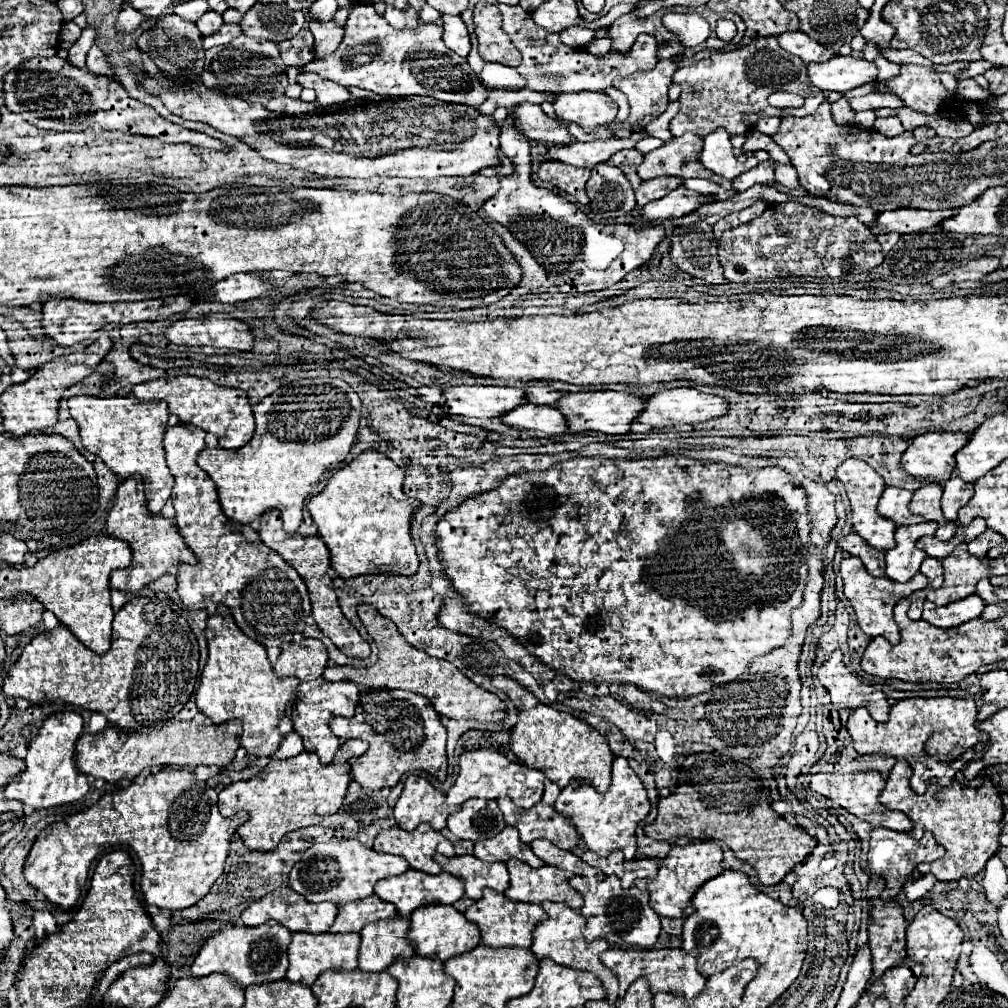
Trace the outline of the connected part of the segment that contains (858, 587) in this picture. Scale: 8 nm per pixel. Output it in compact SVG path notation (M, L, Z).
M850 556L850 558L842 560L842 564L840 564L840 576L844 580L844 596L850 600L852 608L854 608L854 612L858 616L858 624L864 630L864 634L868 634L872 638L884 636L890 644L898 644L900 642L900 632L898 632L898 626L894 622L892 610L894 610L894 606L902 598L908 598L914 592L924 590L928 586L928 578L924 578L922 572L918 572L914 578L910 578L904 584L892 582L890 578L876 578L876 576L870 576L866 572L862 560L856 558L856 556Z

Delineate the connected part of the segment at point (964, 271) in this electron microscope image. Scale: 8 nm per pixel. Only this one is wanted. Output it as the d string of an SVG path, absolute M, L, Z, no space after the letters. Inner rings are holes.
M982 256L982 258L976 258L976 260L970 260L966 266L960 266L948 274L942 274L938 276L932 286L934 288L946 288L954 282L964 282L964 280L982 280L986 274L994 272L1000 268L1000 258L992 258L992 256Z

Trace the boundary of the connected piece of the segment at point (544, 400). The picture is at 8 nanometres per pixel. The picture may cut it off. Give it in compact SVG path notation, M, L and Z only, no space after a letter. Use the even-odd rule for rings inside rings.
M528 386L528 402L532 404L554 404L558 398L562 398L562 392L552 390L550 386Z

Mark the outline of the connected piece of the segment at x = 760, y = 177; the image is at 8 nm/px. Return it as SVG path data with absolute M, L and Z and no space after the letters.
M766 160L766 162L760 162L756 168L744 172L742 176L738 176L734 182L732 182L732 188L738 190L738 192L744 192L748 190L750 186L754 184L770 184L774 182L774 160Z

